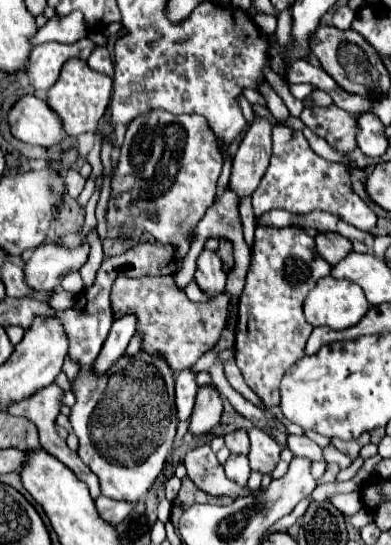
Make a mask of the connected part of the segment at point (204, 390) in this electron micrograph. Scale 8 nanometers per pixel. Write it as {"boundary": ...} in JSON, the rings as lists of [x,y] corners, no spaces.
{"boundary":[[[201,387],[195,399],[195,407],[189,419],[189,433],[205,435],[209,433],[221,419],[223,401],[215,387]]]}

